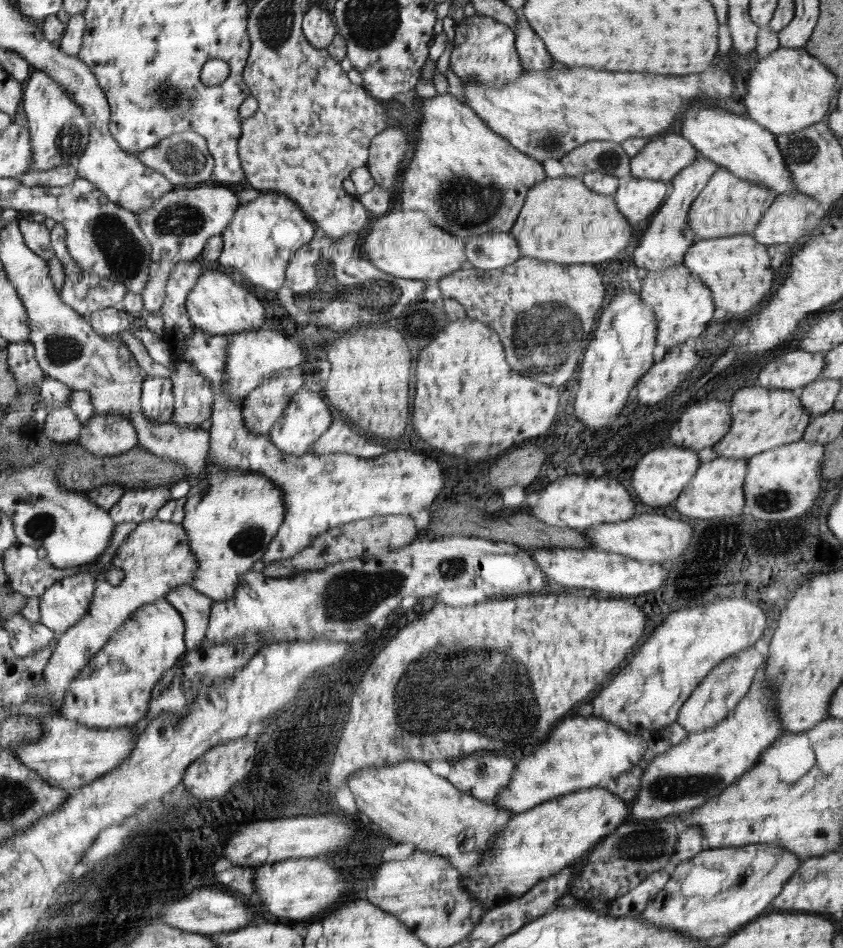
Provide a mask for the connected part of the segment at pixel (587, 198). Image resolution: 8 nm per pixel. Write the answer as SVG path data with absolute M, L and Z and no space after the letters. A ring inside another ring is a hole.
M546 177L528 191L510 235L516 239L520 253L524 257L538 258L556 264L600 264L616 258L628 244L632 236L629 220L615 206L614 195L603 195L590 190L576 177Z

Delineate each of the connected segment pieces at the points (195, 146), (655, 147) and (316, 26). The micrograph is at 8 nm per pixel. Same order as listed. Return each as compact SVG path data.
M184 131L171 134L153 148L142 150L138 158L146 166L163 174L173 185L182 187L192 182L206 182L211 180L211 174L215 165L214 157L207 147L207 140L194 131Z
M664 134L658 138L649 140L640 152L631 158L630 176L639 179L659 180L670 182L676 174L685 169L691 162L695 161L699 152L692 146L692 143L680 134Z
M315 2L306 12L301 27L306 40L318 50L327 49L338 33L330 14L330 7Z

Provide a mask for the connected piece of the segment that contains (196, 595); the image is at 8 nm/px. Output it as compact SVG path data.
M187 584L178 587L178 589L170 590L170 594L166 594L164 600L174 605L182 615L186 652L200 648L209 623L211 599Z

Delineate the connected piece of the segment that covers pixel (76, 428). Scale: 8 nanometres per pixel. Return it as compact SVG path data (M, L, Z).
M68 404L56 410L50 410L42 428L44 440L52 440L64 444L70 440L77 440L81 429L81 422Z

